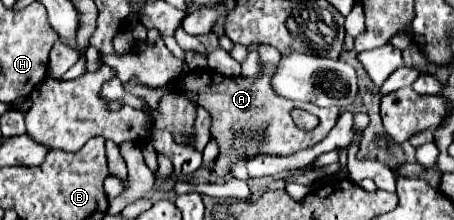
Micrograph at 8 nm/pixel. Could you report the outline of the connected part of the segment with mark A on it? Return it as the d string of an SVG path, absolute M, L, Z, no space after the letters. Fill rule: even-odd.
M259 46L257 52L259 52L259 60L261 60L261 72L257 78L221 76L221 74L213 72L211 68L203 68L203 70L187 72L185 78L181 78L177 82L169 82L155 90L151 90L149 86L143 86L139 80L125 82L123 88L125 88L125 92L129 92L133 96L143 98L151 106L151 110L159 108L159 100L167 92L177 92L177 94L189 98L197 108L203 106L211 114L211 138L219 146L219 156L209 166L209 170L211 170L211 174L225 178L231 174L237 160L249 160L249 158L255 158L261 154L289 156L289 154L295 154L297 150L315 146L329 134L329 130L335 126L335 122L339 118L339 110L333 110L333 108L325 108L325 112L321 112L319 108L309 106L309 104L297 104L297 102L289 102L285 98L277 98L277 94L273 94L273 90L269 90L269 74L273 74L273 66L277 66L277 58L281 58L281 54L277 50L273 50L273 46ZM295 108L305 108L309 112L317 112L317 116L321 118L319 128L313 132L299 130L291 120L291 110L295 110Z

